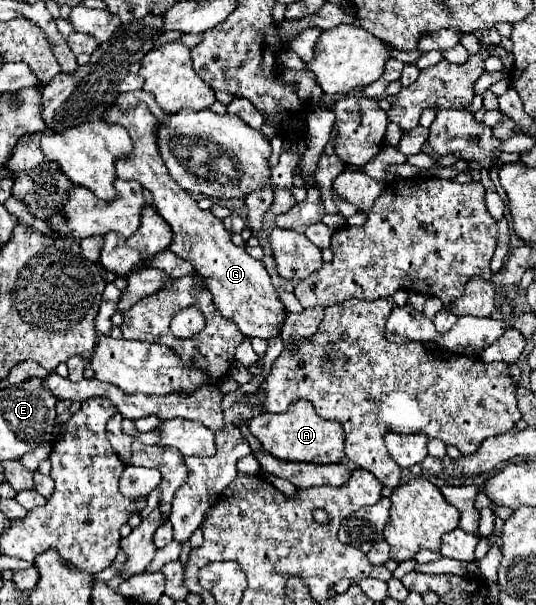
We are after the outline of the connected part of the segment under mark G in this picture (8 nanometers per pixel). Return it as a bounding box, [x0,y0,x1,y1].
[105,103,287,339]

